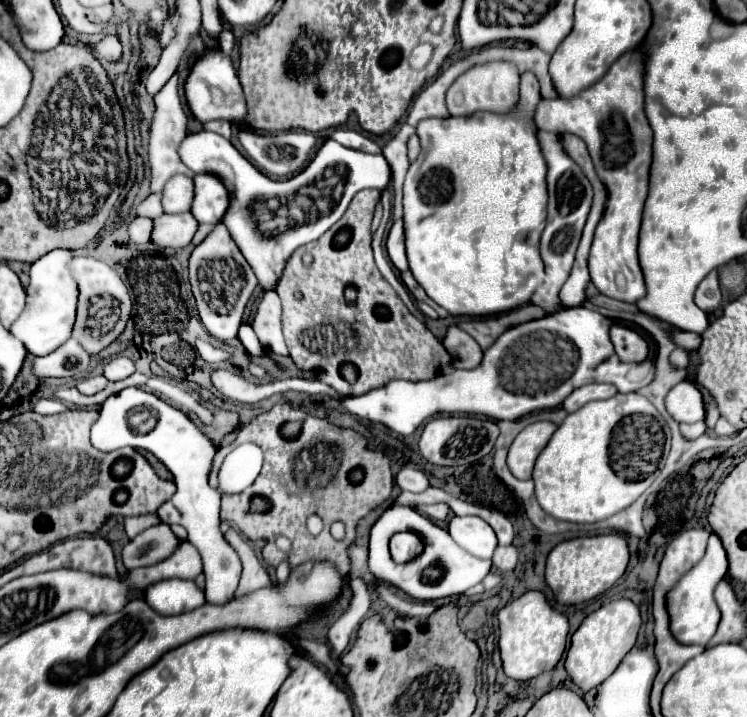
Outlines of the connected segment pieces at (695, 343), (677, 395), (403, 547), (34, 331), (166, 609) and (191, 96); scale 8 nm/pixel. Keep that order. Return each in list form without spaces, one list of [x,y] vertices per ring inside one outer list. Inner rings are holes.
[[[676,332],[672,338],[680,348],[686,348],[686,350],[698,350],[700,346],[700,334],[694,334],[694,332]]]
[[[690,379],[681,381],[670,390],[670,394],[666,396],[666,408],[676,422],[688,424],[704,420],[706,414],[702,392]]]
[[[398,532],[390,540],[390,554],[396,562],[410,562],[422,552],[422,540],[414,532]]]
[[[52,250],[32,264],[26,306],[20,318],[10,326],[10,332],[20,338],[34,356],[46,356],[54,352],[72,336],[78,306],[78,284],[74,284],[70,260],[74,260],[72,250]]]
[[[162,580],[144,592],[146,602],[160,614],[184,614],[206,604],[204,592],[192,580]]]
[[[220,48],[218,50],[206,50],[198,58],[198,62],[194,64],[194,68],[186,80],[186,100],[188,100],[192,114],[200,122],[228,120],[240,128],[244,128],[244,126],[248,128],[248,122],[246,122],[248,108],[246,108],[246,100],[242,94],[242,86],[238,82],[238,74],[232,68],[230,58]]]

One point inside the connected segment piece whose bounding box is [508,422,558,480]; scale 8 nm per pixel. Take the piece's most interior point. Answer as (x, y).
(529, 443)

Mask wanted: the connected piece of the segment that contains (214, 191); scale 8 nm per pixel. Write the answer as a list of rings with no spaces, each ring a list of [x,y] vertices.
[[[196,174],[194,176],[194,204],[192,214],[200,224],[218,224],[226,208],[230,206],[230,192],[222,180],[214,174]]]

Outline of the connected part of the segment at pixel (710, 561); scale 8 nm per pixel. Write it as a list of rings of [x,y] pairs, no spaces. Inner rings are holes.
[[[712,532],[708,540],[708,552],[700,564],[696,564],[688,574],[680,578],[680,582],[668,594],[668,612],[670,612],[670,630],[682,644],[700,644],[706,646],[716,634],[720,622],[720,610],[714,602],[714,586],[728,572],[728,556],[722,546],[718,534]]]

